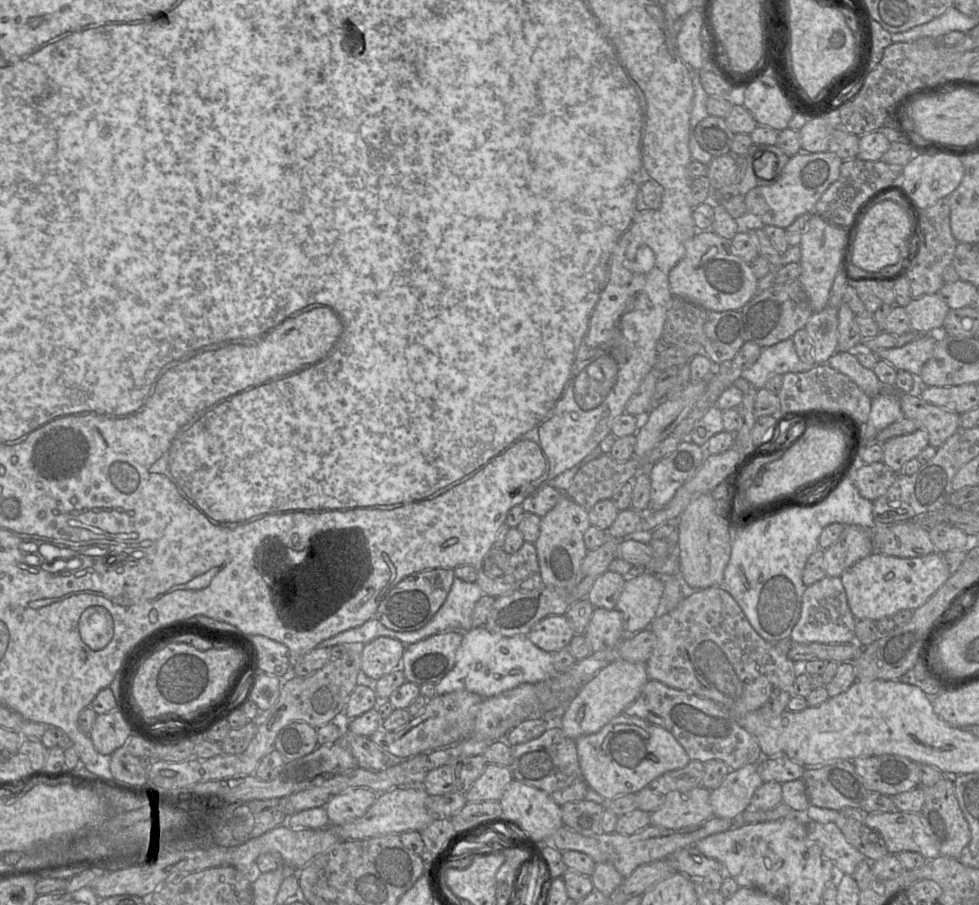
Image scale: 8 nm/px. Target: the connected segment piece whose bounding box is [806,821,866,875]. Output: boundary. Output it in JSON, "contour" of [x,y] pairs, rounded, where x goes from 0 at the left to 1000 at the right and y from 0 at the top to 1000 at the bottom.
{"contour":[[[823,908],[824,923],[834,929],[841,945],[848,949],[861,966],[871,967],[884,946],[868,933],[853,908]]]}

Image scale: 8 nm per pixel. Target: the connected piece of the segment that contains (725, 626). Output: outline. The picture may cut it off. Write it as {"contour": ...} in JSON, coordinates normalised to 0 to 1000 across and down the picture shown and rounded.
{"contour":[[[724,649],[717,652],[703,653],[694,669],[683,677],[673,677],[662,693],[670,703],[669,715],[660,730],[660,741],[663,751],[671,751],[677,756],[723,771],[747,787],[767,787],[775,782],[785,772],[792,761],[807,762],[817,741],[817,735],[805,728],[792,712],[781,708],[766,691],[756,670],[750,661],[736,649]]]}

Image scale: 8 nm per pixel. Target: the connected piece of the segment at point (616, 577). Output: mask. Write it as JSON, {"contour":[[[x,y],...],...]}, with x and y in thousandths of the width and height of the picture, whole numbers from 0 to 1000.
{"contour":[[[621,630],[608,641],[600,662],[608,672],[629,673],[639,641],[636,635]]]}

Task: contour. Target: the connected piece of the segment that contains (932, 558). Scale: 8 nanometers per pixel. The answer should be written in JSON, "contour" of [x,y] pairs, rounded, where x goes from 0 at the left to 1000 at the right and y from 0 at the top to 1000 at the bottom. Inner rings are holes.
{"contour":[[[896,609],[875,620],[859,635],[867,672],[874,685],[897,686],[919,674],[942,670],[969,639],[962,612],[954,609],[945,614],[918,617]]]}

